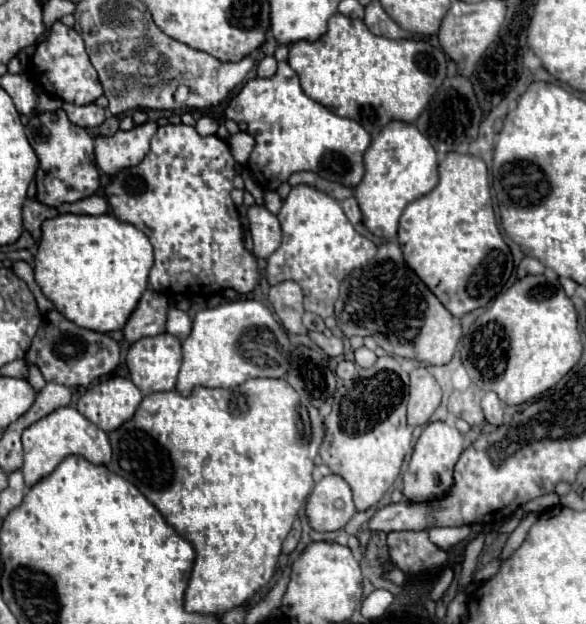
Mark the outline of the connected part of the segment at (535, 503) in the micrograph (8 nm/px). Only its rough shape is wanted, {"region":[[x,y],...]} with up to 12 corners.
{"region":[[557,494],[529,500],[525,512],[543,512],[559,504]]}

